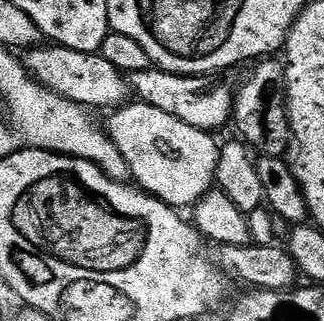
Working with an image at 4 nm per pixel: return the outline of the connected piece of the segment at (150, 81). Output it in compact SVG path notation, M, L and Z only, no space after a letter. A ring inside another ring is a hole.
M150 66L142 72L132 73L131 92L140 103L155 106L155 110L163 110L163 114L171 114L171 118L179 118L187 122L187 126L214 130L230 123L233 115L234 85L213 84L214 77L180 76L177 72L166 72L156 66Z

